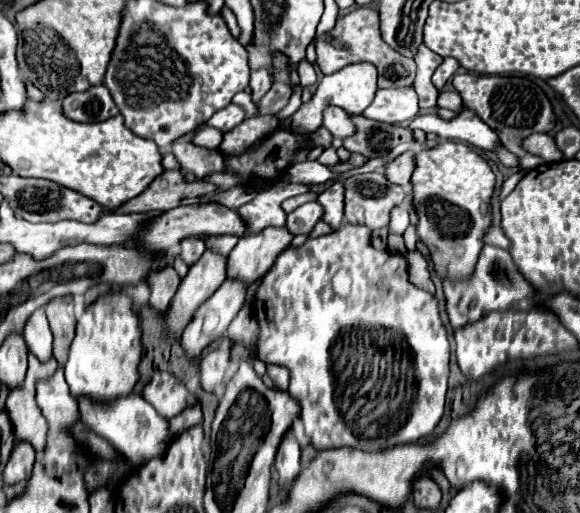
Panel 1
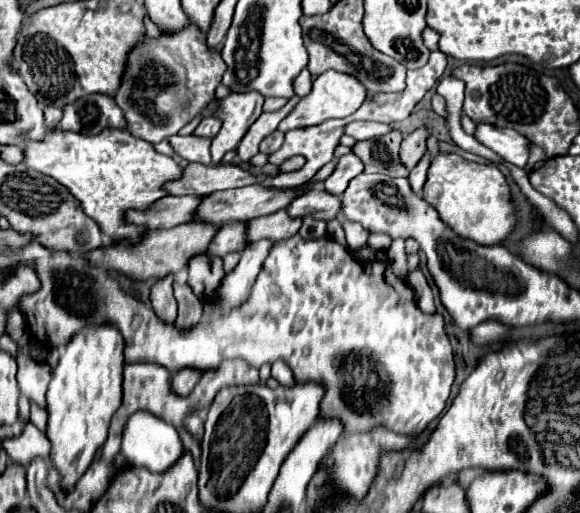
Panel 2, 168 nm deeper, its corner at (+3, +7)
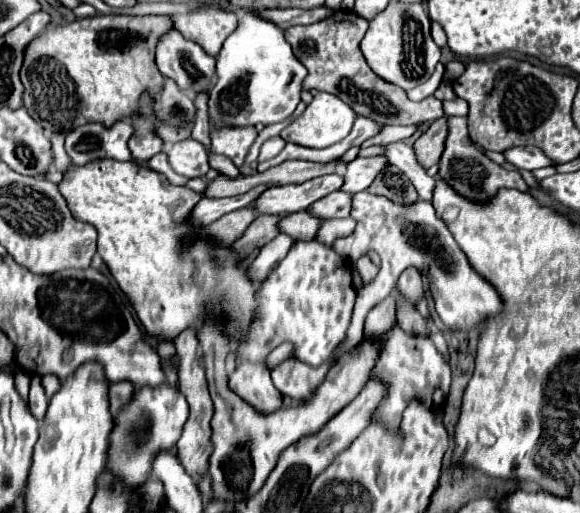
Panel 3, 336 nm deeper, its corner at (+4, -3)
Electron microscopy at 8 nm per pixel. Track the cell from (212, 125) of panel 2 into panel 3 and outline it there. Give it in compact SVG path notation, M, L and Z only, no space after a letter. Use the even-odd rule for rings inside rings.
M184 139L174 143L168 149L168 163L178 175L184 175L186 179L204 177L210 169L204 145L194 139Z

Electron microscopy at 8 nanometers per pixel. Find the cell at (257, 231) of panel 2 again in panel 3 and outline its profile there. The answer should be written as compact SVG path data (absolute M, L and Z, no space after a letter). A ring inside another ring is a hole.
M300 211L300 213L286 215L280 221L280 231L290 235L290 237L294 237L296 241L314 239L314 235L320 229L320 225L322 225L322 221L316 219L310 211Z

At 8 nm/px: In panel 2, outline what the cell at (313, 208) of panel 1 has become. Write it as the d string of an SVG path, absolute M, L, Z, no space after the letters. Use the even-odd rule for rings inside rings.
M313 187L307 193L299 195L297 199L293 199L285 211L291 217L315 217L315 219L323 219L323 221L331 221L337 217L341 209L341 197L327 193L323 187Z

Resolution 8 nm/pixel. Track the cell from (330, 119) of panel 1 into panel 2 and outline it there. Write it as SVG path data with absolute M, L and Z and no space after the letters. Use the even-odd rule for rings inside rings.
M353 121L345 125L345 135L351 135L355 139L371 139L379 137L383 133L391 131L391 125L387 123L373 123L373 121Z

